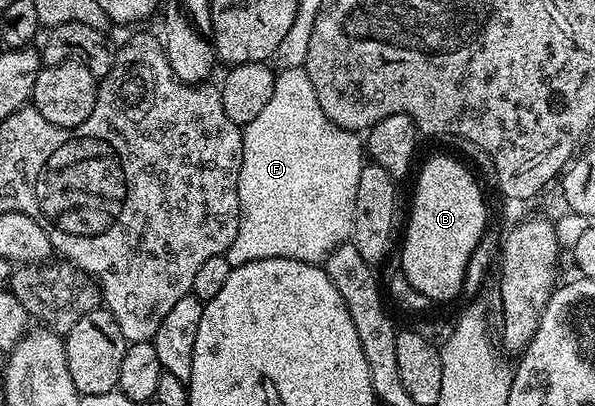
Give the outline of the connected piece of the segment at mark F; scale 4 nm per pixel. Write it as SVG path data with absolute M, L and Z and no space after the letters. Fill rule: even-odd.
M306 67L285 68L276 75L273 82L273 95L269 102L261 109L257 118L249 122L243 128L243 161L241 162L241 174L239 175L239 229L237 238L229 246L226 258L232 268L248 264L254 260L265 258L289 258L300 260L306 264L319 264L326 261L327 255L337 245L350 241L353 230L353 214L357 202L357 182L361 179L361 170L365 163L365 140L360 133L350 132L325 118L325 110L321 110L321 102L317 102L317 93L313 90L313 82L309 82L309 74Z

